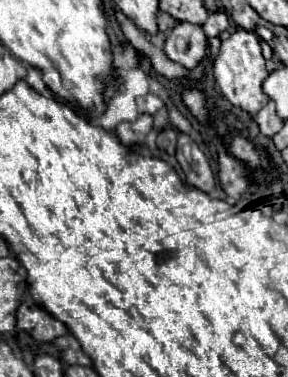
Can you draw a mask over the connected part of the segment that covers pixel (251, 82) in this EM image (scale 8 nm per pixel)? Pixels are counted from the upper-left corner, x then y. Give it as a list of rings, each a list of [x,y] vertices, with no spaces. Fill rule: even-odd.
[[[239,29],[227,41],[223,41],[221,51],[213,63],[213,75],[215,75],[215,81],[221,87],[223,95],[235,107],[241,107],[243,111],[247,111],[251,115],[259,113],[269,103],[269,97],[261,91],[261,83],[269,73],[265,69],[265,59],[261,55],[259,37],[255,33]]]

